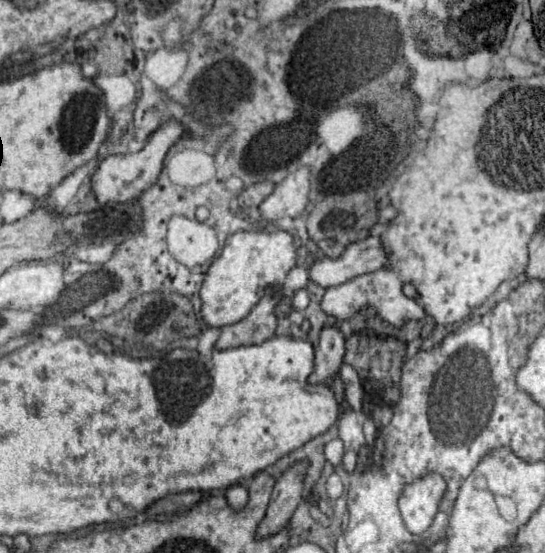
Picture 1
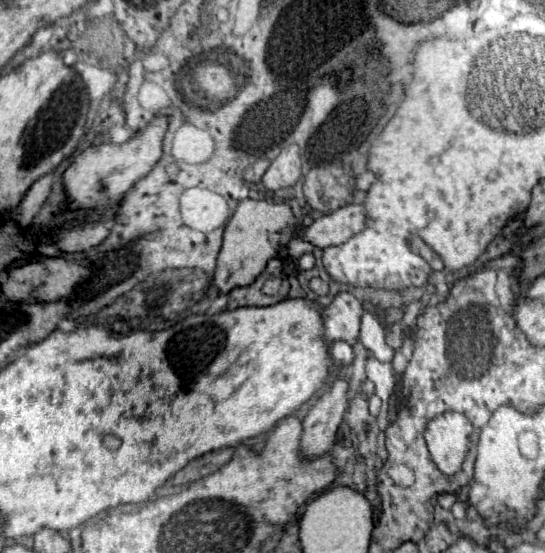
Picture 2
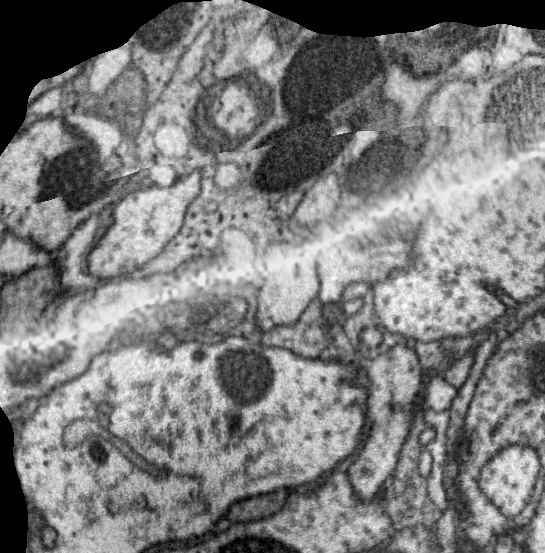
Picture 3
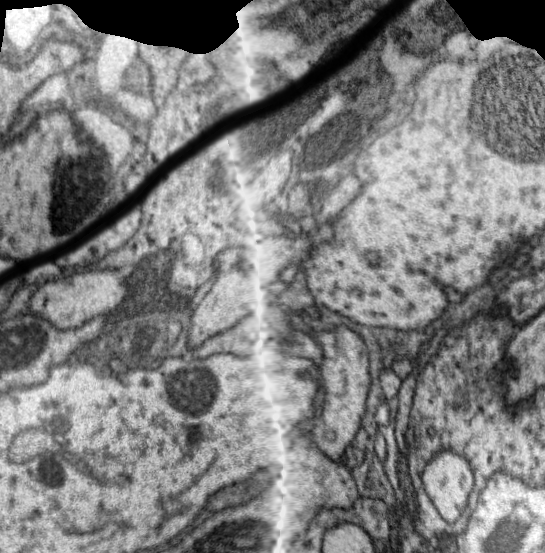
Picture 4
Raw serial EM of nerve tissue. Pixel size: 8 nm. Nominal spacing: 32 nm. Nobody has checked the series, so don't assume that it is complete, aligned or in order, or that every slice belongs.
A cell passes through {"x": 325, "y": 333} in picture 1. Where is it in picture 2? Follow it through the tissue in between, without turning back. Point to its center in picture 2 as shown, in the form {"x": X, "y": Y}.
{"x": 341, "y": 318}

